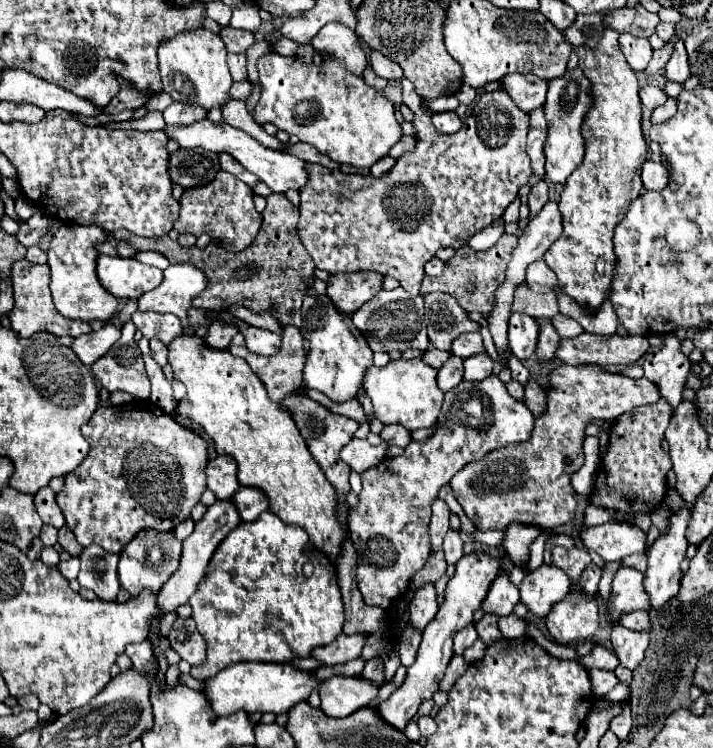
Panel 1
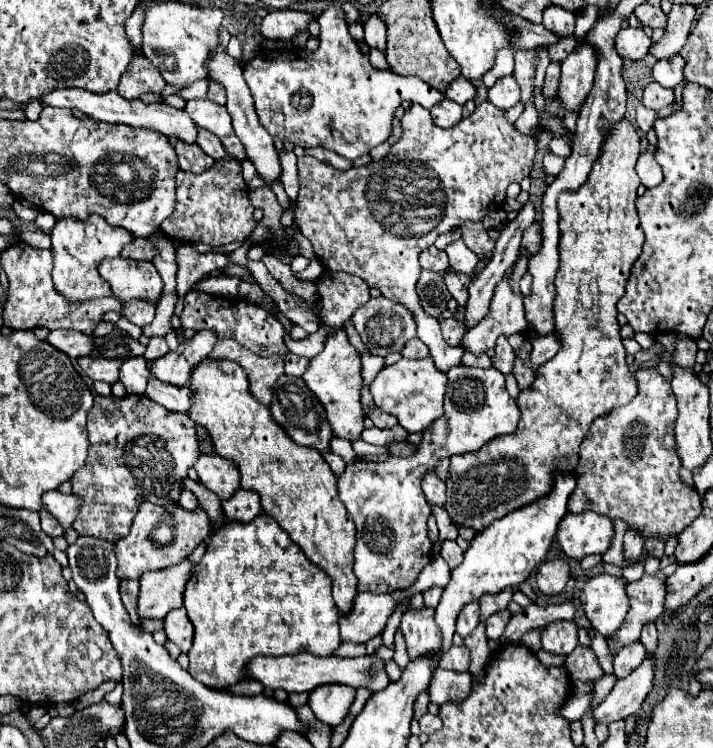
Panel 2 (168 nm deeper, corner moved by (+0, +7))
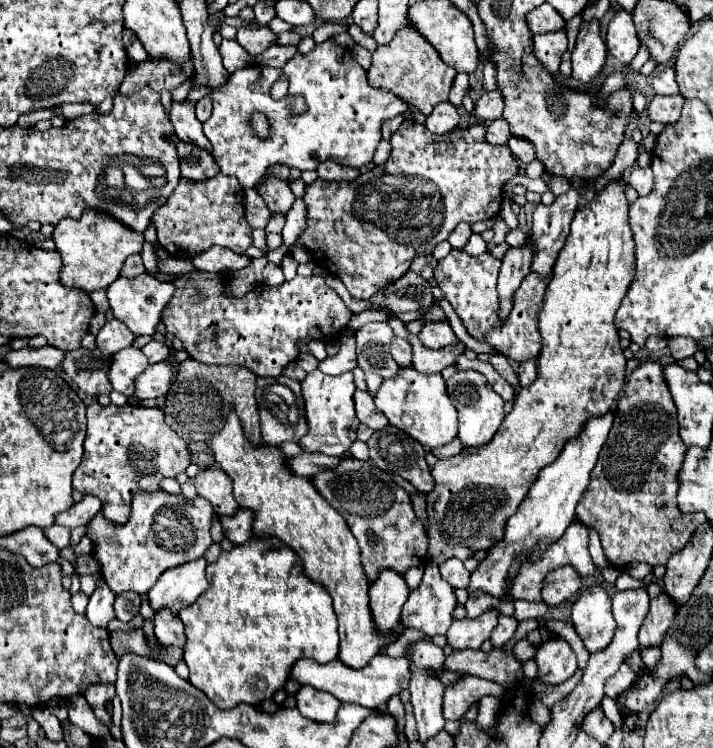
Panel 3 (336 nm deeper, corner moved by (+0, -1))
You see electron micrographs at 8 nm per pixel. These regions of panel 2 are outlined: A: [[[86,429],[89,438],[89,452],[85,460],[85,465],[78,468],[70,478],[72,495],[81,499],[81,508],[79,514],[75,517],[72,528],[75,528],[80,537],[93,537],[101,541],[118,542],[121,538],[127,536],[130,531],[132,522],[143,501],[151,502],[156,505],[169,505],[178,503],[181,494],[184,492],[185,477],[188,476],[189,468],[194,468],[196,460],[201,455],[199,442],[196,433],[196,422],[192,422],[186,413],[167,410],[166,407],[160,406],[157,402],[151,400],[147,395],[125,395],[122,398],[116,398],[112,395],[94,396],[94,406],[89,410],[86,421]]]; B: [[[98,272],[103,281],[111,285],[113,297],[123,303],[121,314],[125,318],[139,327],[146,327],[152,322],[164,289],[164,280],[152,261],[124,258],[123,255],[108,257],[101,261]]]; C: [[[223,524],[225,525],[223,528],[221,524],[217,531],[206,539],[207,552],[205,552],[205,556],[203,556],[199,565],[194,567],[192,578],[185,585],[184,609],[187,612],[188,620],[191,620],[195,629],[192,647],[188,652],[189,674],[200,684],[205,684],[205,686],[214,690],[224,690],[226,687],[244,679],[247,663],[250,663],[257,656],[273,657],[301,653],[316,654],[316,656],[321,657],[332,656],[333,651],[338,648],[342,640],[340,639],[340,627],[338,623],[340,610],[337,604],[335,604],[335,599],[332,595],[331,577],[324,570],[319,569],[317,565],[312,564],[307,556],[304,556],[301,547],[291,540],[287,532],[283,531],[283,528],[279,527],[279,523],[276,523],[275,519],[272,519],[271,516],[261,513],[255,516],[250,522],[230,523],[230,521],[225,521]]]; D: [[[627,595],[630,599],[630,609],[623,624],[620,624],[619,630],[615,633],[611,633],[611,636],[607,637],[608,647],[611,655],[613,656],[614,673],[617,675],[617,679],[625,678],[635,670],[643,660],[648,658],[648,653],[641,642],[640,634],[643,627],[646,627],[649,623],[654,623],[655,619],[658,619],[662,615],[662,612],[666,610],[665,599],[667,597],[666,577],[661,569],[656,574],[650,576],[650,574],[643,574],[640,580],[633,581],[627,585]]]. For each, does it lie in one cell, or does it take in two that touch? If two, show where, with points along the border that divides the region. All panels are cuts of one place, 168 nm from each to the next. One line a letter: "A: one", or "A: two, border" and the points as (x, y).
A: one
B: two, border (156, 302), (150, 302), (142, 298), (131, 298), (123, 303)
C: one
D: two, border (639, 639), (626, 645), (624, 644), (613, 655)

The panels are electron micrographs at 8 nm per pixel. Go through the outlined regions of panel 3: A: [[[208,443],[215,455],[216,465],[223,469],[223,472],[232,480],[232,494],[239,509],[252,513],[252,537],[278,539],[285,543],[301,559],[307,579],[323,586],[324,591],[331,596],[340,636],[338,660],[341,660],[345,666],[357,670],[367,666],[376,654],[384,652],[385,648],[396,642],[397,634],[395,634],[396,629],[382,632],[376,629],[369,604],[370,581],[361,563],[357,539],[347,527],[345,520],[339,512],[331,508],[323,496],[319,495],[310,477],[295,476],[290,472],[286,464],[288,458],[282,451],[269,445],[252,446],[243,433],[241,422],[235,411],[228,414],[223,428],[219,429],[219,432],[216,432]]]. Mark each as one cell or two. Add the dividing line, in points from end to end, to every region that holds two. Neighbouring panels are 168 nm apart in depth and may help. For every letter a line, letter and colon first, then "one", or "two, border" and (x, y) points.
A: one

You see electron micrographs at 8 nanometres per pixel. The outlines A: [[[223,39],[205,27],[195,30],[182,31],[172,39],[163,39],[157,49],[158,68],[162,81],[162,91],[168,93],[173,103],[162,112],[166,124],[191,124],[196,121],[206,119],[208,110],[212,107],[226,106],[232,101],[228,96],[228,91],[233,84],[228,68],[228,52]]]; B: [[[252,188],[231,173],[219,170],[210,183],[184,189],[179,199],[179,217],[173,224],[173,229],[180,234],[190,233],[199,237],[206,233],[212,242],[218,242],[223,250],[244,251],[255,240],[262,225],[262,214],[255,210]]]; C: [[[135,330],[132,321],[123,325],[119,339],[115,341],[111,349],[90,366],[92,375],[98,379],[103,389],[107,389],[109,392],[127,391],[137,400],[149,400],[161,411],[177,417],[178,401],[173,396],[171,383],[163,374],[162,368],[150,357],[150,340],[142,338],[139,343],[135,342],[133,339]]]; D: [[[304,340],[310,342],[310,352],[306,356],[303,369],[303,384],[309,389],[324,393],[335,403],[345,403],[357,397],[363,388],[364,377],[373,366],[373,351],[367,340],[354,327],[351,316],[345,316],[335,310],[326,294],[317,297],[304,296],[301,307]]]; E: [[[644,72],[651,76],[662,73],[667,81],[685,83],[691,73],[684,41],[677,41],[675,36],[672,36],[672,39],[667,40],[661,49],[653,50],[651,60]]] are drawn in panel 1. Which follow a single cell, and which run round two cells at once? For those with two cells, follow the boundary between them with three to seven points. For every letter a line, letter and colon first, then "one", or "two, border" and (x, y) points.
A: two, border (174, 100), (194, 102), (207, 110)
B: one
C: two, border (138, 343), (144, 370), (150, 385), (148, 399)
D: one
E: two, border (677, 41), (673, 45), (672, 52), (663, 67), (663, 72)

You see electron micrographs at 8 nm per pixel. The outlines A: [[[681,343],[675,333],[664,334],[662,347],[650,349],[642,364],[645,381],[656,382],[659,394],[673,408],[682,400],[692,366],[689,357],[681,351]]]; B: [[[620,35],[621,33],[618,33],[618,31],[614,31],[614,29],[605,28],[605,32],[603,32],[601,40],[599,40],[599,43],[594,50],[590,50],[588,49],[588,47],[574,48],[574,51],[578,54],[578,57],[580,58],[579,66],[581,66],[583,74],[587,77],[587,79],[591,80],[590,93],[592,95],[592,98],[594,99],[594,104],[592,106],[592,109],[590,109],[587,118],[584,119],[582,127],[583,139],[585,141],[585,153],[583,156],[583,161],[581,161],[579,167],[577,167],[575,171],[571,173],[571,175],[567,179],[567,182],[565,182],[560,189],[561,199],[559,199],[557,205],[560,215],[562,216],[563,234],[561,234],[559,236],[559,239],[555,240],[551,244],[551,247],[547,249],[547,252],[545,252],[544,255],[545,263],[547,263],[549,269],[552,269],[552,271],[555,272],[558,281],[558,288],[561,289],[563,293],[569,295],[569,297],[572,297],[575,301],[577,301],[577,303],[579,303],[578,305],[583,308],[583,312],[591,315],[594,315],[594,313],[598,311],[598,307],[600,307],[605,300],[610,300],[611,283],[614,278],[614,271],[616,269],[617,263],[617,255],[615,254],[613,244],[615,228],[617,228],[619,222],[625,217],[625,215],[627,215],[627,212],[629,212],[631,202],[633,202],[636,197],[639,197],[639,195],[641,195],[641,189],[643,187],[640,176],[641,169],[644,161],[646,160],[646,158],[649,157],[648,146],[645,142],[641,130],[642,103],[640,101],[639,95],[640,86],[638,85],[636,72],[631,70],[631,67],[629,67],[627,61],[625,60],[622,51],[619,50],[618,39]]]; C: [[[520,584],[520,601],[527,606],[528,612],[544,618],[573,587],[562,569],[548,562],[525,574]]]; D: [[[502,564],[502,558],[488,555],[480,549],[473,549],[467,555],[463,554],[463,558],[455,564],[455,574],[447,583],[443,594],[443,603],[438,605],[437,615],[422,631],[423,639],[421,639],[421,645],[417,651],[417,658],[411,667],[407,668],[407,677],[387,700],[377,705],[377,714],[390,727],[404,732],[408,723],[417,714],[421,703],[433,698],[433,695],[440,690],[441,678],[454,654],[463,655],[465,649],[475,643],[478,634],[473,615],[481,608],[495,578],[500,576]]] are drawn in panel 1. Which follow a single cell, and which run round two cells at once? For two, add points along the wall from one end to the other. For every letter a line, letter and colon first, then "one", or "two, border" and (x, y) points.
A: one
B: one
C: one
D: two, border (473, 622), (468, 623), (453, 637), (452, 650), (454, 653)

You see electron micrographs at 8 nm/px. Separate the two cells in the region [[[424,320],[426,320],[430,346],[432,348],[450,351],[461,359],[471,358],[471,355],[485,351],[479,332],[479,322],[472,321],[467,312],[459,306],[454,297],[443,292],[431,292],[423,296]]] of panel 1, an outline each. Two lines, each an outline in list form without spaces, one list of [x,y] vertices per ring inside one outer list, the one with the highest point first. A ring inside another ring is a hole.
[[[443,292],[423,296],[430,346],[450,351],[452,340],[461,333],[479,332],[479,322],[472,321],[454,297]]]
[[[468,332],[457,335],[452,340],[450,354],[458,355],[461,359],[471,358],[471,355],[485,351],[480,333]]]

